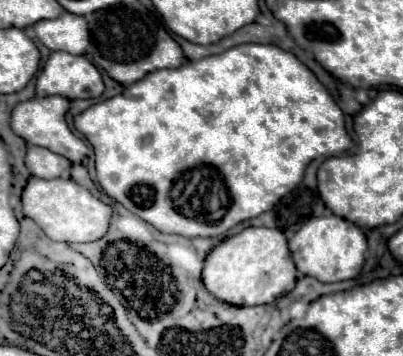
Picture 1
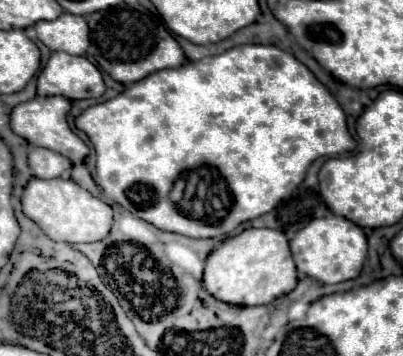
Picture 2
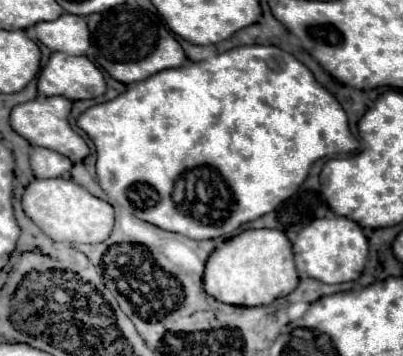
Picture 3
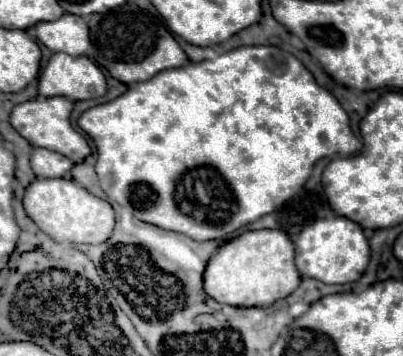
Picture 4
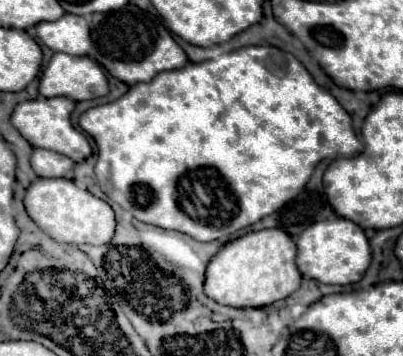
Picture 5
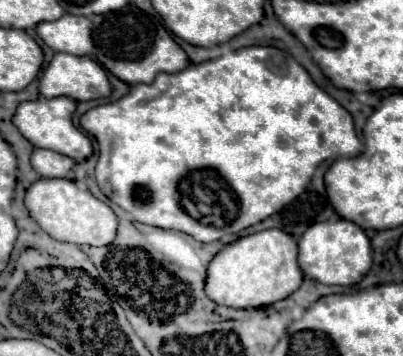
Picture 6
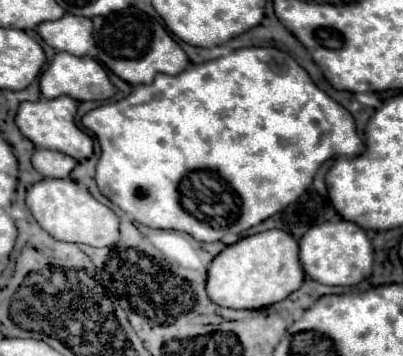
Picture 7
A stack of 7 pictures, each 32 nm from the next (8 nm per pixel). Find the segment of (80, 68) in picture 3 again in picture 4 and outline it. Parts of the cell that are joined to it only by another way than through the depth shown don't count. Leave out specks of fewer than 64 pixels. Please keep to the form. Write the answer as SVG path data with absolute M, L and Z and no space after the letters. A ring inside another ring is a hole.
M56 52L52 54L48 66L42 70L40 74L40 84L38 84L38 92L42 96L64 96L70 100L90 100L90 98L100 98L104 96L108 90L106 86L106 78L102 74L102 70L88 58L88 56L70 56L64 52Z

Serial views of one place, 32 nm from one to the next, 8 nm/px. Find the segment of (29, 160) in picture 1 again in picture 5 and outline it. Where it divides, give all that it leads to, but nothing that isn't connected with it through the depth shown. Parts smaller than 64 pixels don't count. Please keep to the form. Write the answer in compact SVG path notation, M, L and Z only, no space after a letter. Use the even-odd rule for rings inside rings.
M36 148L32 152L30 164L40 178L64 178L74 166L74 162L68 156L44 148Z

